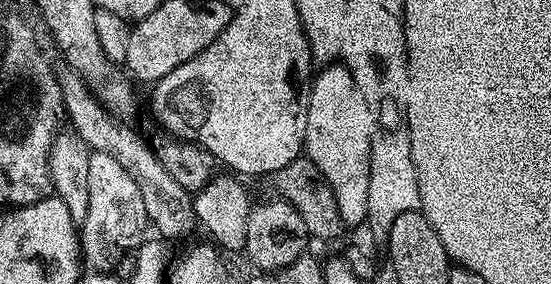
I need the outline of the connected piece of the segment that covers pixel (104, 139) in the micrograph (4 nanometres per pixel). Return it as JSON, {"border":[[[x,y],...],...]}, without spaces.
{"border":[[[61,65],[56,68],[55,77],[58,80],[58,86],[62,89],[62,101],[64,105],[64,112],[67,121],[71,123],[77,138],[86,148],[98,153],[107,153],[113,156],[113,159],[117,160],[117,163],[121,164],[121,167],[125,168],[125,171],[129,172],[133,181],[140,188],[141,199],[144,200],[145,213],[148,222],[152,225],[153,229],[156,229],[156,233],[160,238],[169,241],[169,239],[177,239],[179,237],[185,237],[196,232],[198,221],[195,215],[195,205],[192,192],[185,190],[182,185],[176,182],[175,178],[163,168],[163,165],[159,163],[159,159],[156,153],[152,149],[152,146],[148,143],[148,140],[143,140],[142,137],[129,126],[130,124],[122,123],[114,114],[108,112],[103,108],[99,100],[93,93],[91,93],[86,80],[74,69],[67,65]]]}

